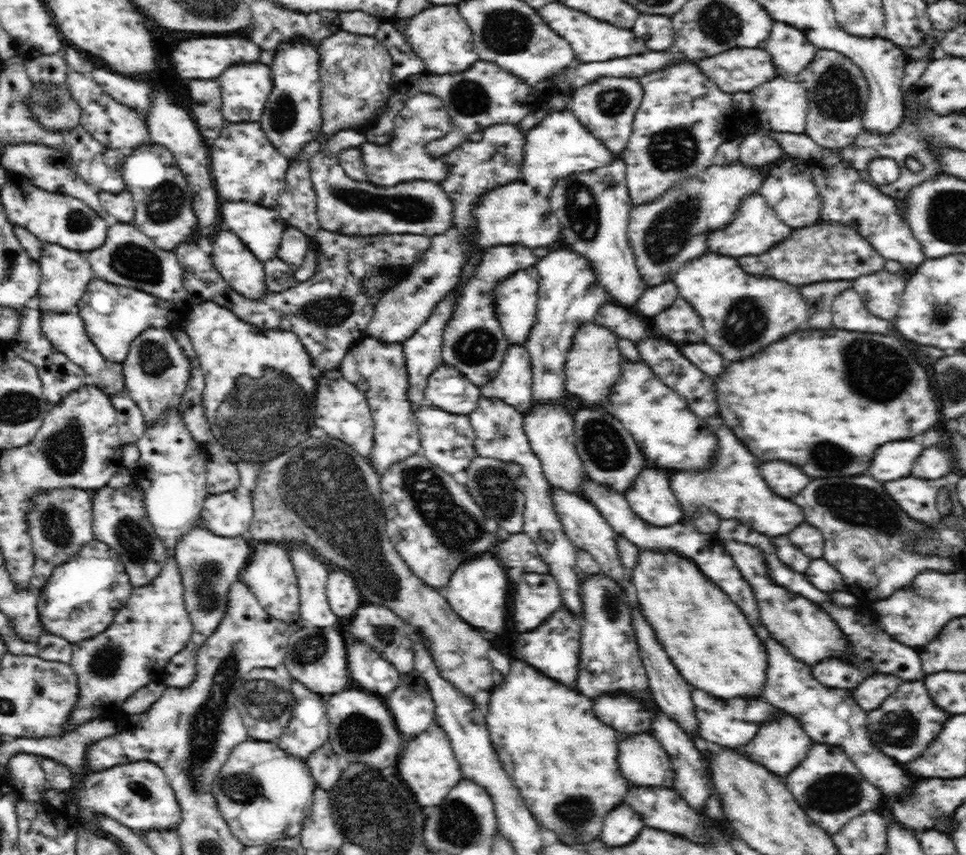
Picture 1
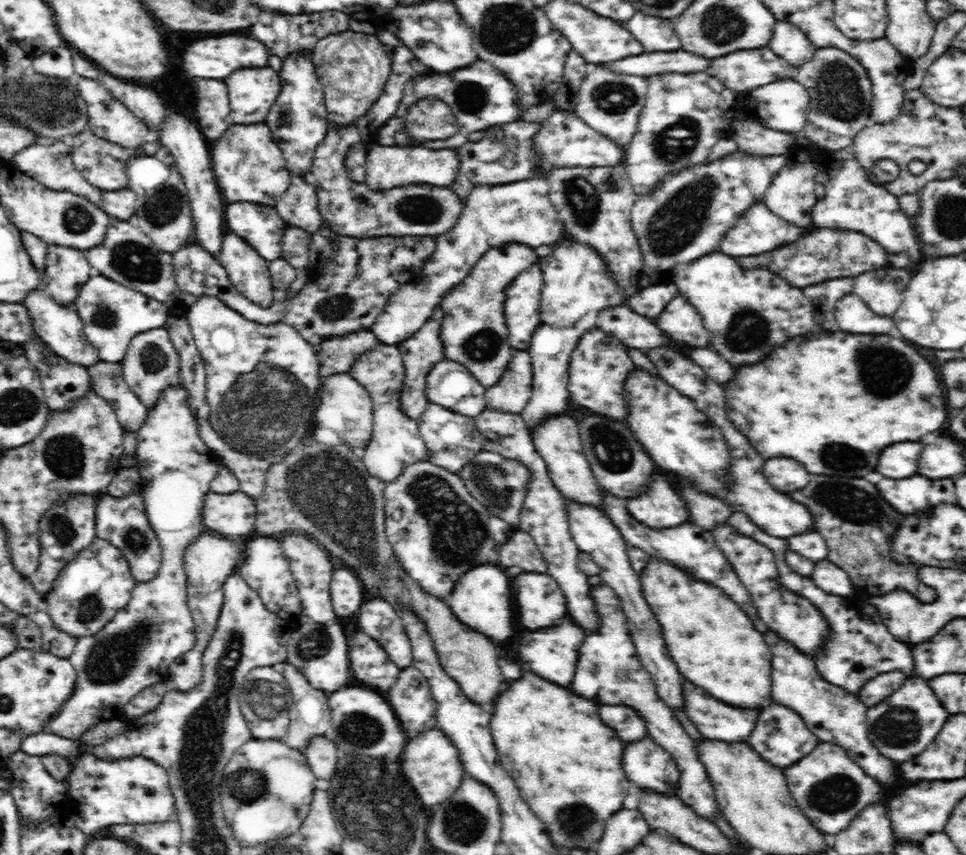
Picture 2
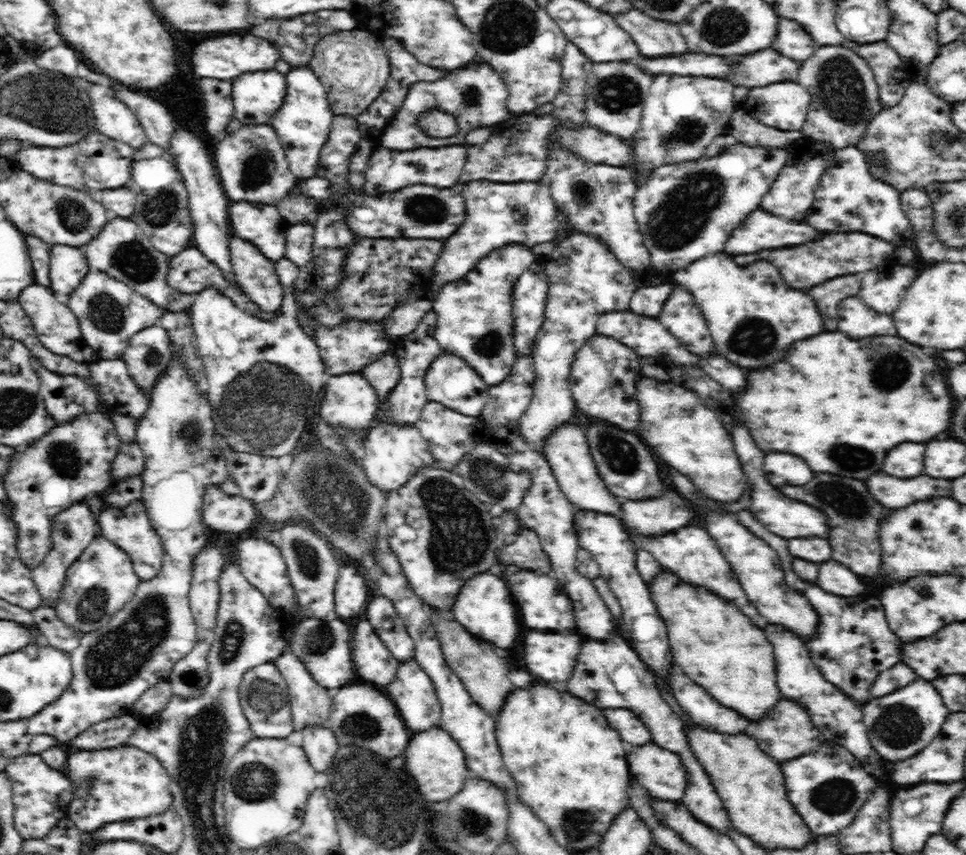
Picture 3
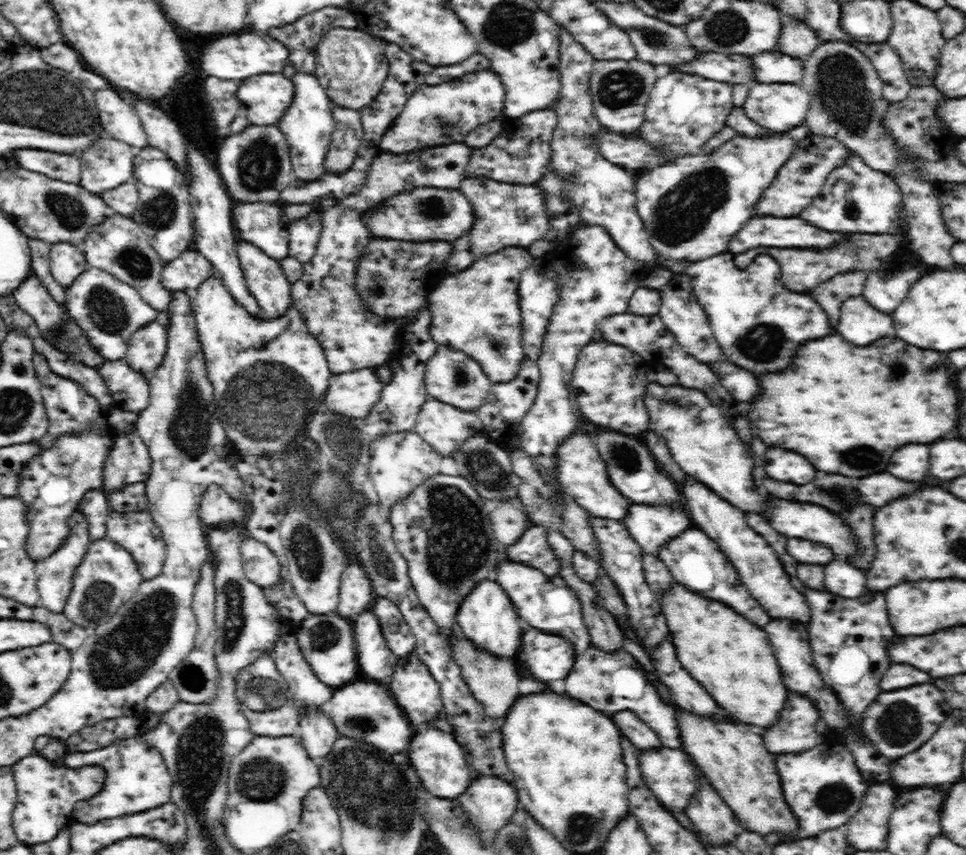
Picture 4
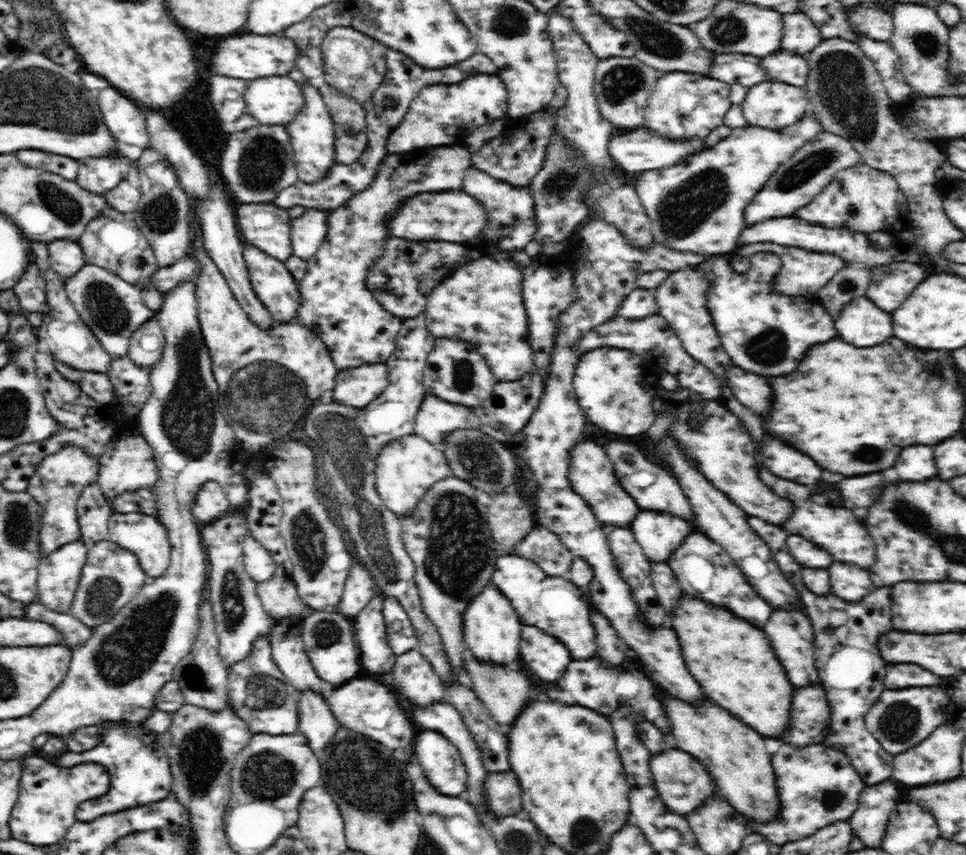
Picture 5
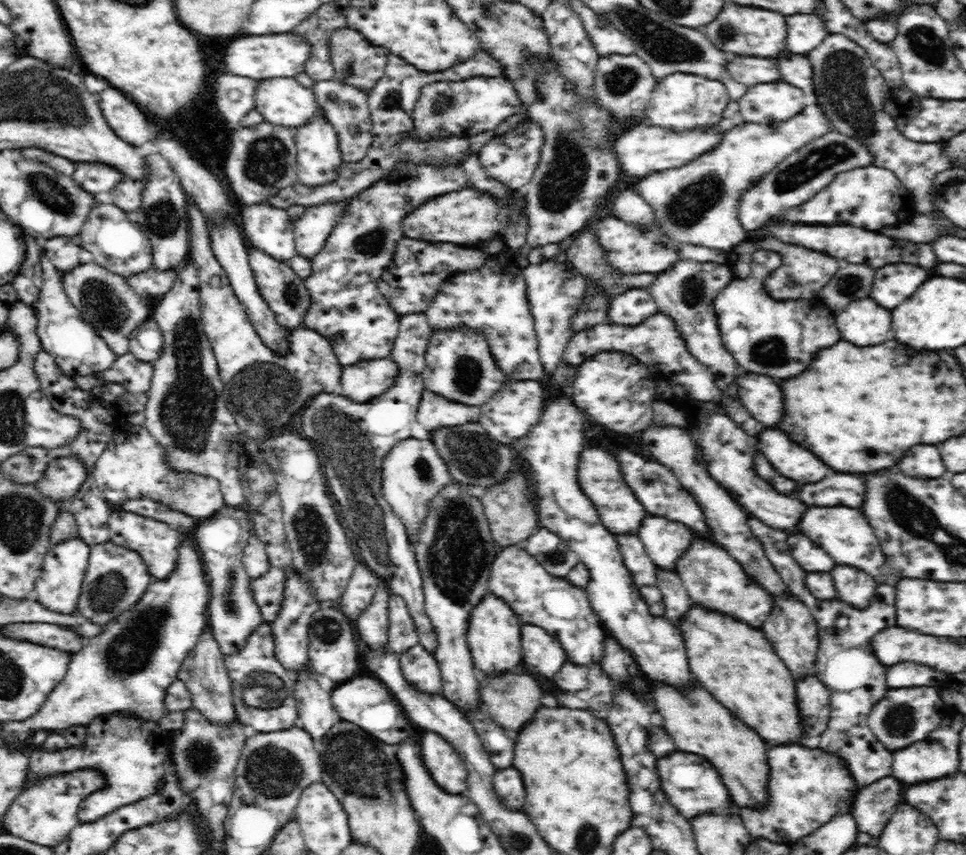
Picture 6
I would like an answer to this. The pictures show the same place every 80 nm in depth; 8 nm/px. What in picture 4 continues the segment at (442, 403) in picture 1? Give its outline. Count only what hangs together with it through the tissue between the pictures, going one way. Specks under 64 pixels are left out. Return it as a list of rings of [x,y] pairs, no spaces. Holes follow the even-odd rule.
[[[440,343],[438,347],[438,351],[426,364],[423,380],[425,391],[432,399],[456,406],[460,410],[474,412],[484,404],[486,397],[489,396],[489,390],[493,388],[493,382],[473,356],[466,355],[466,352],[458,350],[450,343]]]

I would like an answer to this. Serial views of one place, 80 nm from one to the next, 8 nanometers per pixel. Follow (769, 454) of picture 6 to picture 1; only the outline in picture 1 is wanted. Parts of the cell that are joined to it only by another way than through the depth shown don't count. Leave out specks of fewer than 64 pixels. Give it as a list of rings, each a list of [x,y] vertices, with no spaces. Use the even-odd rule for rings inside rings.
[[[768,462],[762,466],[762,474],[766,482],[770,482],[770,490],[774,490],[774,494],[782,494],[782,498],[800,494],[810,482],[810,478],[800,468],[788,462]]]

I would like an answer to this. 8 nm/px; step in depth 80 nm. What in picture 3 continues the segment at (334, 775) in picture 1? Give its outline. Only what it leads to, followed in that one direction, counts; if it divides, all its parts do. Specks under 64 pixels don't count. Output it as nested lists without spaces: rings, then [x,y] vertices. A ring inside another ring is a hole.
[[[314,724],[302,729],[303,749],[310,761],[310,765],[318,772],[326,772],[338,750],[340,744],[328,724]]]

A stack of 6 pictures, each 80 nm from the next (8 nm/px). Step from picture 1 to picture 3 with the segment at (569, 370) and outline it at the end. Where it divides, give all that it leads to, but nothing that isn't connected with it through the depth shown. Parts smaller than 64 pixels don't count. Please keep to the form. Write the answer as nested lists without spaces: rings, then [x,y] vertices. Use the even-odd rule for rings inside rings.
[[[595,333],[590,337],[574,356],[571,366],[570,390],[573,394],[577,408],[591,416],[594,421],[608,422],[617,428],[635,432],[640,428],[640,407],[636,402],[635,384],[642,378],[640,356],[629,346],[620,341]]]

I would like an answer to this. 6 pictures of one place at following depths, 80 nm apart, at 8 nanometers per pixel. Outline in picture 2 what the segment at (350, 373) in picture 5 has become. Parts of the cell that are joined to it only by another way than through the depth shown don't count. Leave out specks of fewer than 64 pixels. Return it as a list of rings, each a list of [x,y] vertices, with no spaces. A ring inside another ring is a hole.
[[[347,372],[324,375],[324,377],[320,405],[316,410],[317,427],[334,431],[344,443],[344,447],[365,448],[373,432],[373,404],[369,392]]]

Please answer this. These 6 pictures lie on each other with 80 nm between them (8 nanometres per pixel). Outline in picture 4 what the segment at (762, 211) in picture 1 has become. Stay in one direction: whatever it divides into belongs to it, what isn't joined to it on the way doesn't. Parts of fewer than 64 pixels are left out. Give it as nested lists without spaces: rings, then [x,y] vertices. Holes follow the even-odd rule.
[[[751,216],[750,220],[744,224],[744,228],[738,232],[738,238],[734,236],[732,241],[729,242],[729,251],[734,255],[746,252],[750,248],[758,248],[758,246],[776,246],[776,248],[826,248],[826,246],[834,246],[842,238],[846,238],[846,236],[840,234],[840,232],[818,230],[816,226],[810,226],[802,218],[758,218],[758,216],[752,218]]]

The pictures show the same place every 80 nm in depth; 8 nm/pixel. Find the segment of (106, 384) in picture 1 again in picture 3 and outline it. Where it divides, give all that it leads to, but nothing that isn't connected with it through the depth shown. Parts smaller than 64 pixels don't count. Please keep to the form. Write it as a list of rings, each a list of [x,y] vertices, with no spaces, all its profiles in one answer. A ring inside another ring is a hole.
[[[36,282],[24,288],[17,302],[31,319],[40,342],[52,353],[68,357],[78,363],[90,364],[95,360],[90,345],[84,340],[78,320],[65,301],[53,295],[46,286]]]

